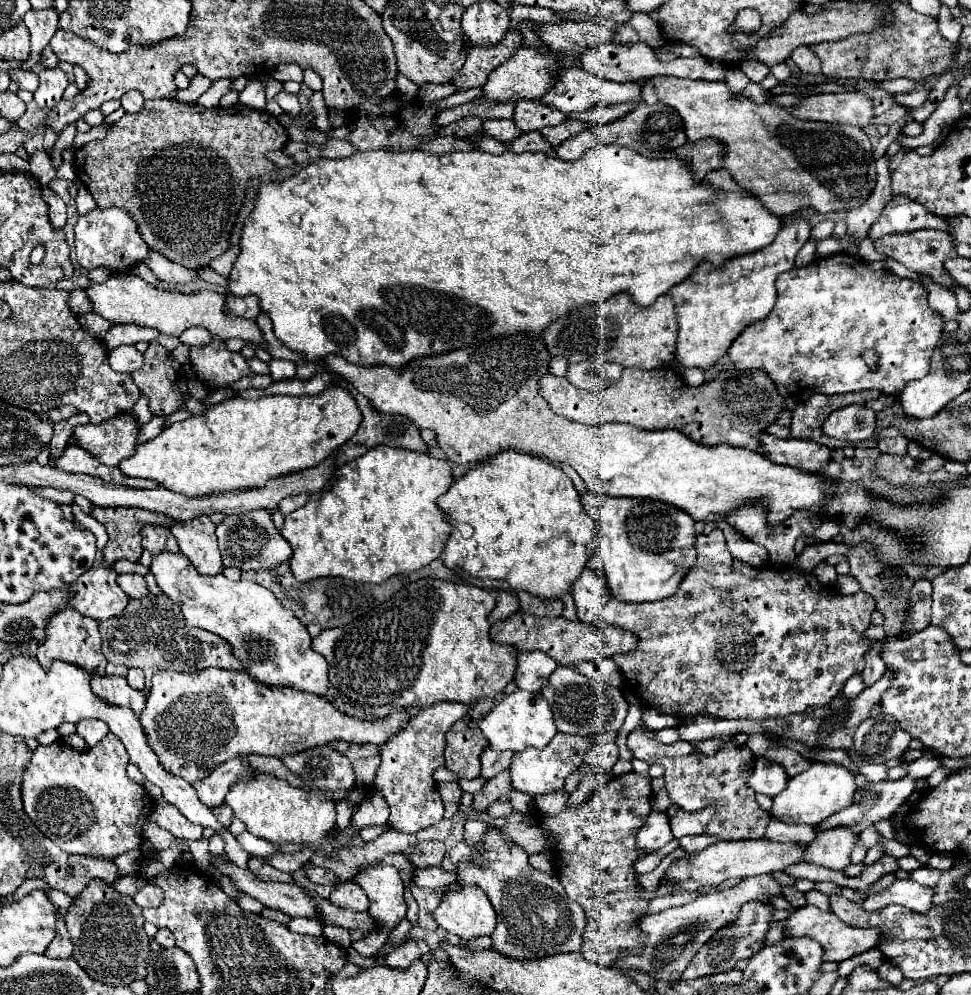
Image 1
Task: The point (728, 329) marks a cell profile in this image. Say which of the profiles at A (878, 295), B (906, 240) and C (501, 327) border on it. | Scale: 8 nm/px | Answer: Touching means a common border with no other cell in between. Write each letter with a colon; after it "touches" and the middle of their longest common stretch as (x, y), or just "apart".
A: touches (769, 311)
B: apart
C: touches (728, 260)

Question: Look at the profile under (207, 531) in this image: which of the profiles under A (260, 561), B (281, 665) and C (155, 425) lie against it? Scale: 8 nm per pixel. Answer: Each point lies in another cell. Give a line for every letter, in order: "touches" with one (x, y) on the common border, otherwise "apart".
A: touches (218, 547)
B: touches (194, 567)
C: apart

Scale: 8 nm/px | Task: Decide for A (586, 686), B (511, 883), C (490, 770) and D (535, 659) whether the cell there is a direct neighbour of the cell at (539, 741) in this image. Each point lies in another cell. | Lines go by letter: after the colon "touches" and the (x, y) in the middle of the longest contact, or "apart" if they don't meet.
A: touches (551, 711)
B: apart
C: touches (501, 750)
D: touches (526, 690)

